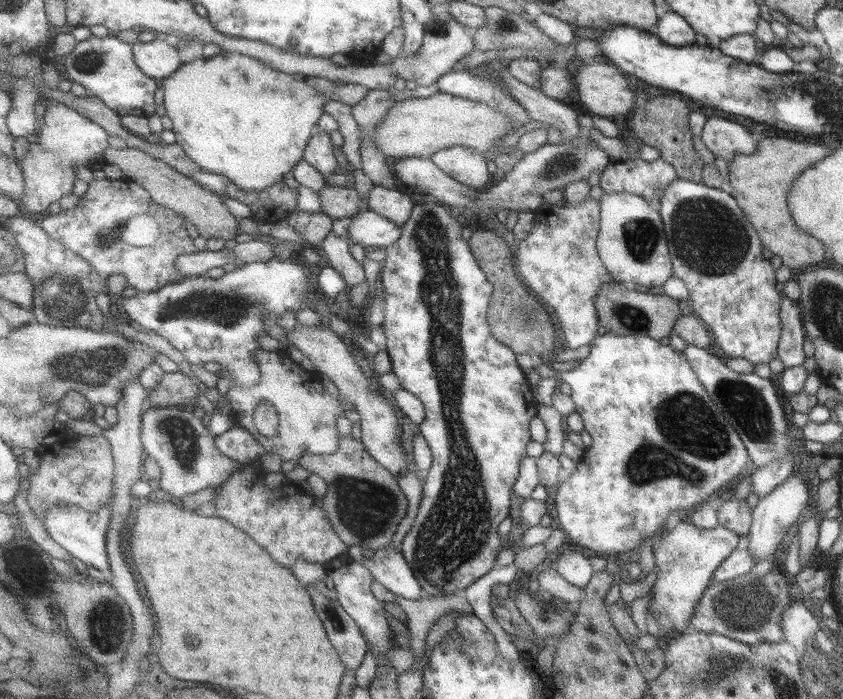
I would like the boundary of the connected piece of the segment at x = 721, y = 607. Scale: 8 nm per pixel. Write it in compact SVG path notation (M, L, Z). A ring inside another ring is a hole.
M782 569L773 570L773 572L769 571L767 574L761 576L755 576L753 573L745 573L725 581L711 581L703 591L702 597L696 603L689 626L696 631L720 634L740 641L741 644L746 643L748 647L759 643L779 642L779 640L783 640L783 631L779 627L783 610L791 602L795 602L796 599L801 603L806 603L805 599L795 594L791 586L791 583L787 581L787 574Z

